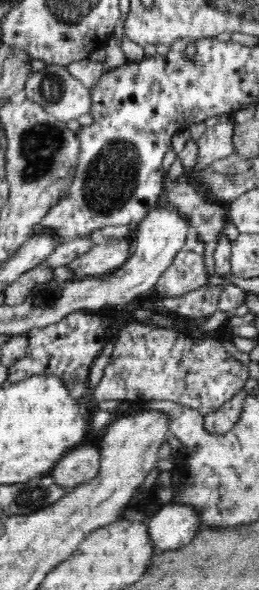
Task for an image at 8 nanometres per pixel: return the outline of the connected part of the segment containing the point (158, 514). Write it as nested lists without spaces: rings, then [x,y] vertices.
[[[172,500],[159,506],[147,520],[148,536],[155,551],[179,549],[195,537],[203,526],[192,505],[175,504]]]

